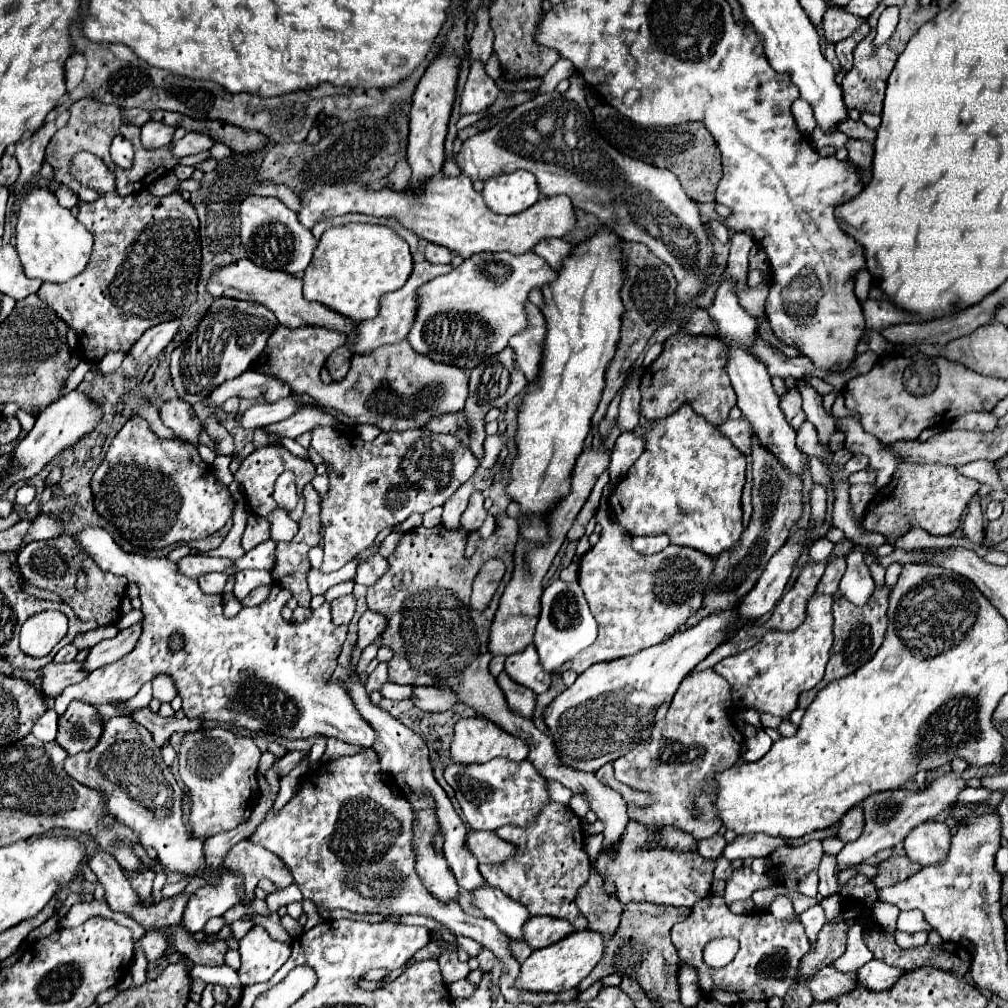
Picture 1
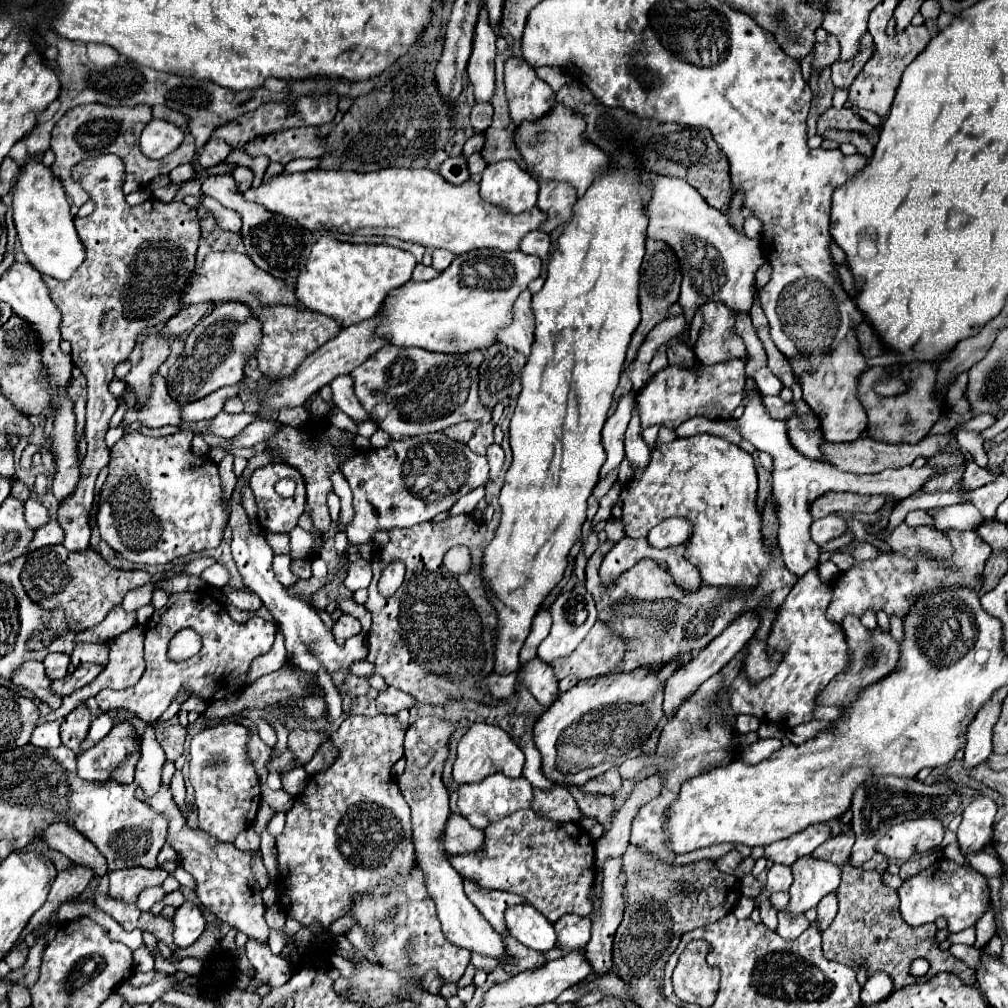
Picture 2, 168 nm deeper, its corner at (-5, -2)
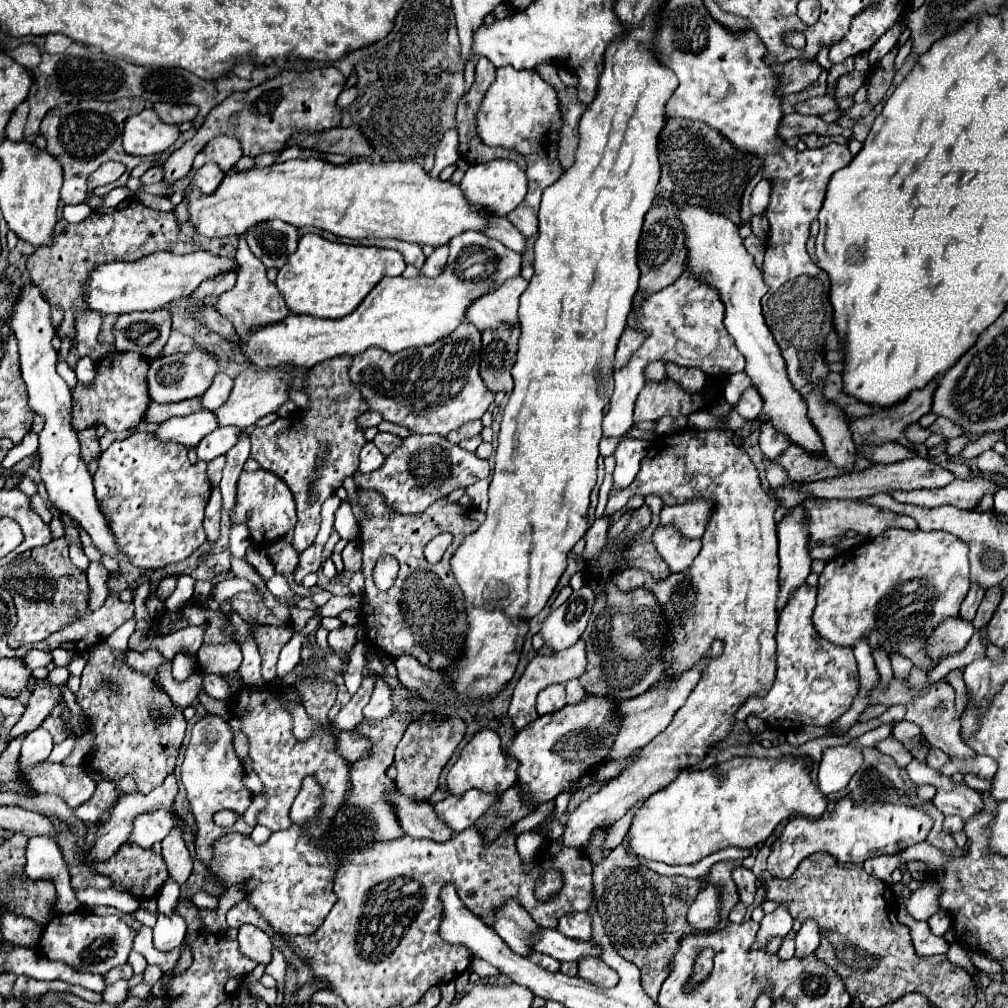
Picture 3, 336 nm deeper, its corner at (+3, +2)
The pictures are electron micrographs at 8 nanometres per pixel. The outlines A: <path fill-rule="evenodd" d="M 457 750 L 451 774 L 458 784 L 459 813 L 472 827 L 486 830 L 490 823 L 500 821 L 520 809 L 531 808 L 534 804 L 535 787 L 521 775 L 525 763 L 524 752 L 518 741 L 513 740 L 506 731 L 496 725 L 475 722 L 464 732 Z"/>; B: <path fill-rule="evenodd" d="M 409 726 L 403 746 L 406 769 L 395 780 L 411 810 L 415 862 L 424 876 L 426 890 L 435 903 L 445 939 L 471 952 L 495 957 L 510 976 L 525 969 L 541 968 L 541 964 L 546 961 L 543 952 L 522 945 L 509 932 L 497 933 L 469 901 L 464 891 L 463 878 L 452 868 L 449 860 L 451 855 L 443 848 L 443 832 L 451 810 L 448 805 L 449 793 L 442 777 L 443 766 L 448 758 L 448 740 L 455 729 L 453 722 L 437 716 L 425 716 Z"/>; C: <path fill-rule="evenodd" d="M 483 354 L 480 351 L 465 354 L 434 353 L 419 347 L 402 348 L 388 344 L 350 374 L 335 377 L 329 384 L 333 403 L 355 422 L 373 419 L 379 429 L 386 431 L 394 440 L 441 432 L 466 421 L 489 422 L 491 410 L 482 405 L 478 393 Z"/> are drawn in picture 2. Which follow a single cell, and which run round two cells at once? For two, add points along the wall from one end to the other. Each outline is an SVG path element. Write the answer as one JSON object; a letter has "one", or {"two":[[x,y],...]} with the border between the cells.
{"A":{"two":[[521,775],[508,776],[503,772],[493,772],[477,781],[458,784]]},"B":{"two":[[501,934],[504,956],[499,960]]},"C":{"two":[[349,374],[352,379],[353,391],[359,404],[372,418]]}}

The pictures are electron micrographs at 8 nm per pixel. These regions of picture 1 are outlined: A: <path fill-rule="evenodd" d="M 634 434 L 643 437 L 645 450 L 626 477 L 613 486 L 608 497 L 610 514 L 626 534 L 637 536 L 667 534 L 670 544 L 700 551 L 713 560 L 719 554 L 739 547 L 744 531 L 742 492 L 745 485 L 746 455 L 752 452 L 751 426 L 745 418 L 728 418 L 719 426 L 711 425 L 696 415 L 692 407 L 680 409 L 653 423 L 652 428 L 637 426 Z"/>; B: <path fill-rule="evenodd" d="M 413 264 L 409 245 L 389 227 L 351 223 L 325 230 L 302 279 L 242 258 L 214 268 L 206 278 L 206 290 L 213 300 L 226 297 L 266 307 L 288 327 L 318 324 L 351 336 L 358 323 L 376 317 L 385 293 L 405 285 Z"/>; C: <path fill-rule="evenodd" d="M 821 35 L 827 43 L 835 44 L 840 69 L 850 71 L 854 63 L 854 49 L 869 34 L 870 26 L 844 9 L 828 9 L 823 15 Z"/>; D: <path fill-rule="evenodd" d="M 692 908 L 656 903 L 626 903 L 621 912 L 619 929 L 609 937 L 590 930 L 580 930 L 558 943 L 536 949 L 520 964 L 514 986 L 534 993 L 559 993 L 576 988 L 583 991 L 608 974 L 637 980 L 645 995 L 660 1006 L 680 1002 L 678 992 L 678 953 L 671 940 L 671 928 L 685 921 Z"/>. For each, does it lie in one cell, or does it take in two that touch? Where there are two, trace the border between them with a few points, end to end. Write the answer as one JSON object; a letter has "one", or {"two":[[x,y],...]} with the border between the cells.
{"A":{"two":[[717,426],[731,441],[745,456]]},"B":{"two":[[302,279],[301,294],[306,300],[317,302],[356,324]]},"C":{"two":[[864,21],[848,36],[835,44]]},"D":{"two":[[607,937],[600,959],[576,985],[576,988]]}}

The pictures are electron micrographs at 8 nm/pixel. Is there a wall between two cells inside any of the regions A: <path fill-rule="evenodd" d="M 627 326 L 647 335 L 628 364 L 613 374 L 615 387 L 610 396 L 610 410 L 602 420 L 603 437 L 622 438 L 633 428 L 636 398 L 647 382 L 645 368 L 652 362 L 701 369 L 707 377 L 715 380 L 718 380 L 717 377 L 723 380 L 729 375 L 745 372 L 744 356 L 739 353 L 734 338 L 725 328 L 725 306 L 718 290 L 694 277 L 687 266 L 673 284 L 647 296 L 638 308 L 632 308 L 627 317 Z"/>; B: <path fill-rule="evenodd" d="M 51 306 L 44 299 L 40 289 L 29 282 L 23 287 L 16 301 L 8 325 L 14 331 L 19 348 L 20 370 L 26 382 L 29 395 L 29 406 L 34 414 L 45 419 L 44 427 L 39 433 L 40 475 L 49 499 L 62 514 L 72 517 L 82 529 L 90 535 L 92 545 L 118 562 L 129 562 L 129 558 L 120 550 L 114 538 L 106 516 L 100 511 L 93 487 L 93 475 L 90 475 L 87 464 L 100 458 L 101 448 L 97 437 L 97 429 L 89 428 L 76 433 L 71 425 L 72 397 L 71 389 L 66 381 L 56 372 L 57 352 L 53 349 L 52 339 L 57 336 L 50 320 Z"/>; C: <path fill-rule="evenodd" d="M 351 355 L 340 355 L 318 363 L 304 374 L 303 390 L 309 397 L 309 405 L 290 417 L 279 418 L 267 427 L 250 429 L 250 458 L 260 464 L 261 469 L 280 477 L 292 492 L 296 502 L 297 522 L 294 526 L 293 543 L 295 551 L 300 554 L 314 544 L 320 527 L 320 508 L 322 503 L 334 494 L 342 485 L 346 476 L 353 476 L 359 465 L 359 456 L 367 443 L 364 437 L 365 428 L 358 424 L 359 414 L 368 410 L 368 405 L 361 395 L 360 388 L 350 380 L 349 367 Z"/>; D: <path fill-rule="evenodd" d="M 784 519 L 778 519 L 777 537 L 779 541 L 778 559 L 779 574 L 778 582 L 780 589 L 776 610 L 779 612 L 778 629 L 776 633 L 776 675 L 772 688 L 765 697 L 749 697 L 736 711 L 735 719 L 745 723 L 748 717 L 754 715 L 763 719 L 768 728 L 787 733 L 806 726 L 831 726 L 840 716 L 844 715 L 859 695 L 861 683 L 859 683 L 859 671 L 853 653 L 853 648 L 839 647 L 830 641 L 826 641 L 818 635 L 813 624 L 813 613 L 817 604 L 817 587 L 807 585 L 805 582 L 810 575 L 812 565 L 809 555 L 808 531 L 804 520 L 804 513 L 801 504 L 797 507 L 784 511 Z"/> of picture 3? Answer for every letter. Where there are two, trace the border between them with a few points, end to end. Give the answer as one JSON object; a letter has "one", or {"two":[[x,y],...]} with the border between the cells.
{"A":"one","B":{"two":[[77,433],[79,456],[86,464]]},"C":"one","D":{"two":[[805,582],[792,593],[780,612]]}}

